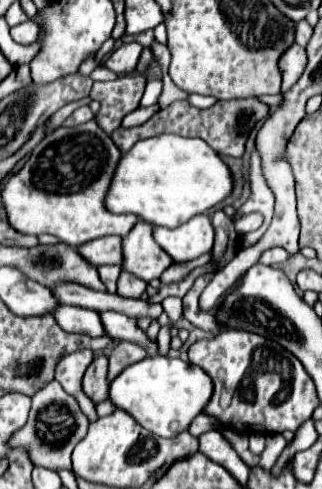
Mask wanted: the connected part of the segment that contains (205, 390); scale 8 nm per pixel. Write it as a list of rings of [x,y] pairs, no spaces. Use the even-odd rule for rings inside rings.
[[[145,357],[143,361],[125,367],[109,383],[111,403],[117,409],[127,411],[141,427],[159,437],[175,437],[185,431],[211,399],[211,391],[213,381],[203,369],[171,357]]]

